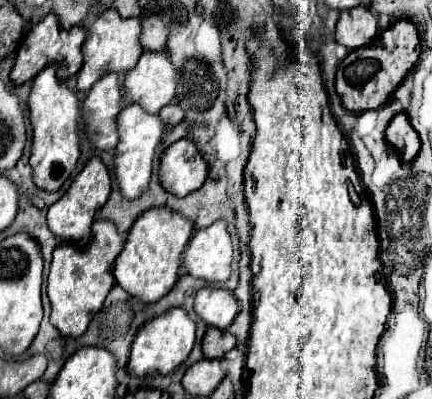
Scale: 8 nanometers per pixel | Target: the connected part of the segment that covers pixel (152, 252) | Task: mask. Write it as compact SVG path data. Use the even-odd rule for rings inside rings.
M155 207L147 209L131 227L129 239L117 257L115 265L115 281L133 297L155 303L175 285L179 277L179 267L183 263L183 249L189 243L195 231L195 223L171 207Z

